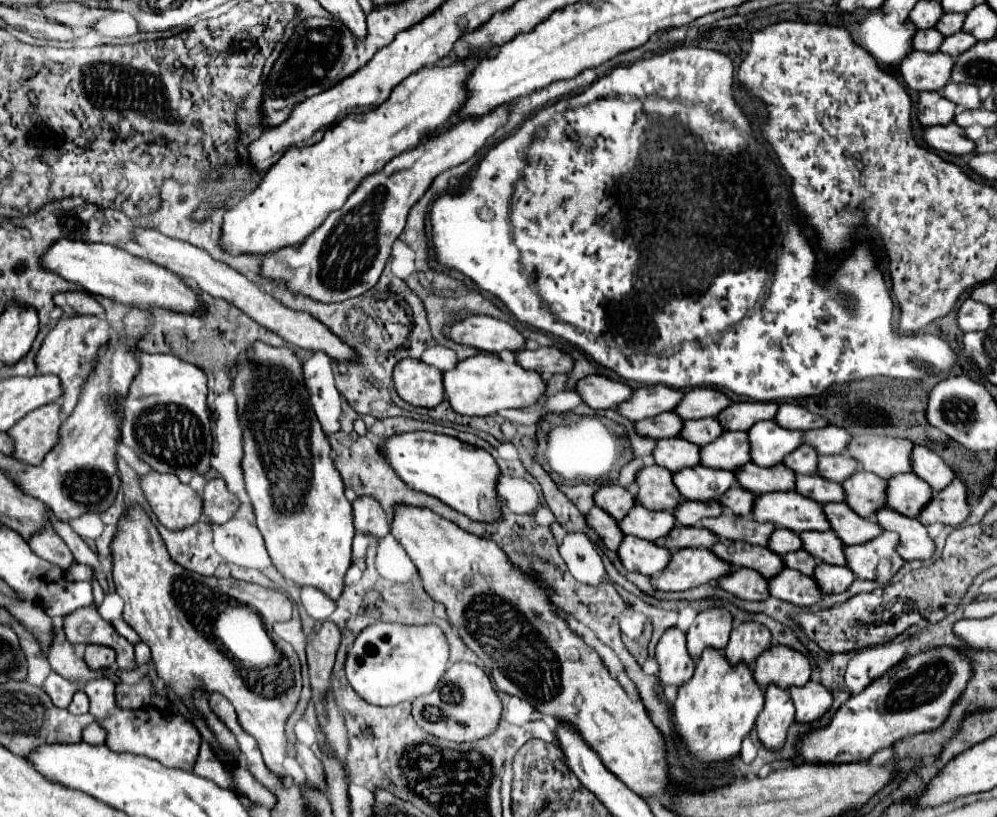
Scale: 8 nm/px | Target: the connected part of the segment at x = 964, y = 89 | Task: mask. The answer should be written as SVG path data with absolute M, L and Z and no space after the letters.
M949 82L943 88L943 96L953 100L959 108L979 108L981 98L979 98L979 88L975 84L957 84Z

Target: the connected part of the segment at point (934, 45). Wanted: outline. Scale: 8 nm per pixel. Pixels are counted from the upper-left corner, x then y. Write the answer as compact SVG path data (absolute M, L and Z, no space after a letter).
M927 28L927 30L917 30L913 38L913 48L923 50L923 52L937 52L945 36L937 28Z

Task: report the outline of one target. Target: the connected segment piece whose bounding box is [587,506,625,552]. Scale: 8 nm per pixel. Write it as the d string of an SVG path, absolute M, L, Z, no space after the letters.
M599 506L591 508L591 512L587 514L587 522L591 528L597 530L597 534L603 538L605 546L609 550L617 552L617 548L621 546L621 542L625 538L625 534L619 528L619 522L611 514L607 514L605 510L599 510Z

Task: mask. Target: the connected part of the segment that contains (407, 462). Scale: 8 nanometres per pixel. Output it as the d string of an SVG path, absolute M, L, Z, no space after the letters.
M407 432L389 438L383 444L381 452L385 454L387 462L397 470L399 478L405 480L411 488L439 498L453 510L477 522L493 524L503 518L497 494L501 470L487 450L445 434Z

